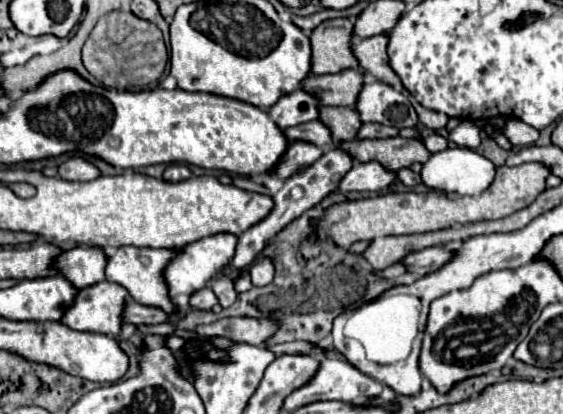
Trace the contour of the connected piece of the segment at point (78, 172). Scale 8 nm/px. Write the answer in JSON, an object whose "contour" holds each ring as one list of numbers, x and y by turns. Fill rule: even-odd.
{"contour":[[74,156,58,166,58,176,62,180,74,180,74,182,76,180,94,180,100,176,100,170,96,166,92,166,88,160]]}

